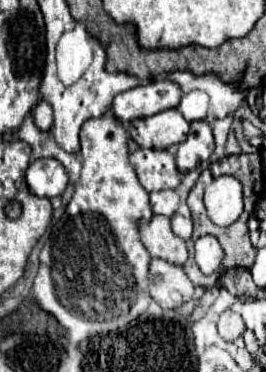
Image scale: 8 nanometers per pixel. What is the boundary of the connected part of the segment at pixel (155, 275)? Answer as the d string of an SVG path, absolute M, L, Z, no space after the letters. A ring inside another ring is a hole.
M154 258L150 264L148 290L162 308L180 308L194 296L194 284L180 266Z

